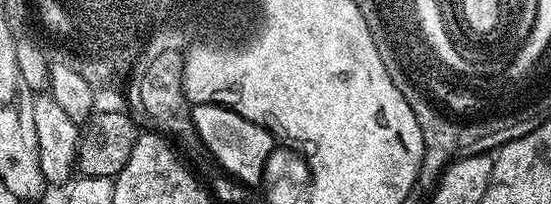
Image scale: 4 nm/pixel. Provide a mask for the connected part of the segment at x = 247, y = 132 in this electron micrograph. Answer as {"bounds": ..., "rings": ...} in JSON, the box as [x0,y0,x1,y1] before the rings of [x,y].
{"bounds":[190,102,274,188],"rings":[[[201,102],[190,110],[195,137],[216,157],[221,171],[231,175],[237,182],[256,188],[264,181],[264,165],[274,148],[274,136],[263,126],[254,124],[228,106],[215,106],[213,102]]]}

